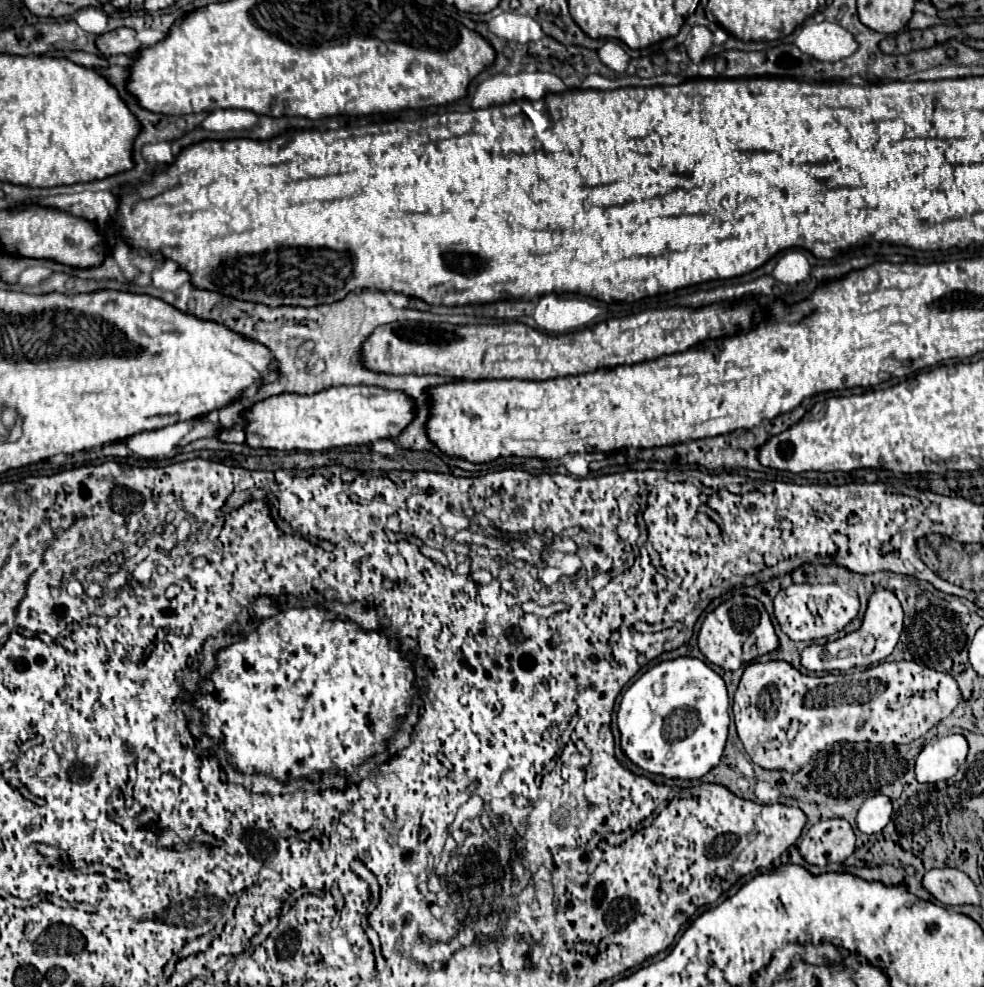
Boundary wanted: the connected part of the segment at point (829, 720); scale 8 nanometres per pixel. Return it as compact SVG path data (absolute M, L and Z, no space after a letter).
M786 661L750 663L734 695L734 723L752 761L764 769L798 771L810 757L830 743L838 741L874 741L874 743L912 743L926 735L938 721L946 719L962 701L962 691L950 673L940 673L914 661L892 661L858 673L840 673L826 677L802 675Z

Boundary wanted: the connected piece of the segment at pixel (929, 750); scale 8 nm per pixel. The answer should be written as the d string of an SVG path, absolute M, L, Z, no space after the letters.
M946 735L926 743L916 763L916 779L920 783L936 783L956 775L968 755L964 735Z

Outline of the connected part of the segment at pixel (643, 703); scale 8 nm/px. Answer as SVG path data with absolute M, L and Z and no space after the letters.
M702 659L662 661L636 679L622 695L618 729L624 753L648 773L672 779L700 779L718 765L726 737L730 699L724 679Z

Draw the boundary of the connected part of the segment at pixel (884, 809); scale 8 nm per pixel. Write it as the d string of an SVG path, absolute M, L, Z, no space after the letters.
M874 795L864 801L856 815L858 829L862 833L880 833L892 817L892 801L886 795Z

